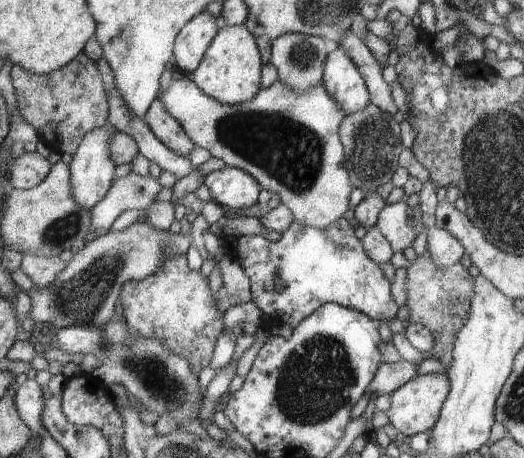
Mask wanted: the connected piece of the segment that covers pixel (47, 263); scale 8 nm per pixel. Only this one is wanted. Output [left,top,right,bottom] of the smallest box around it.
[20,252,67,288]

